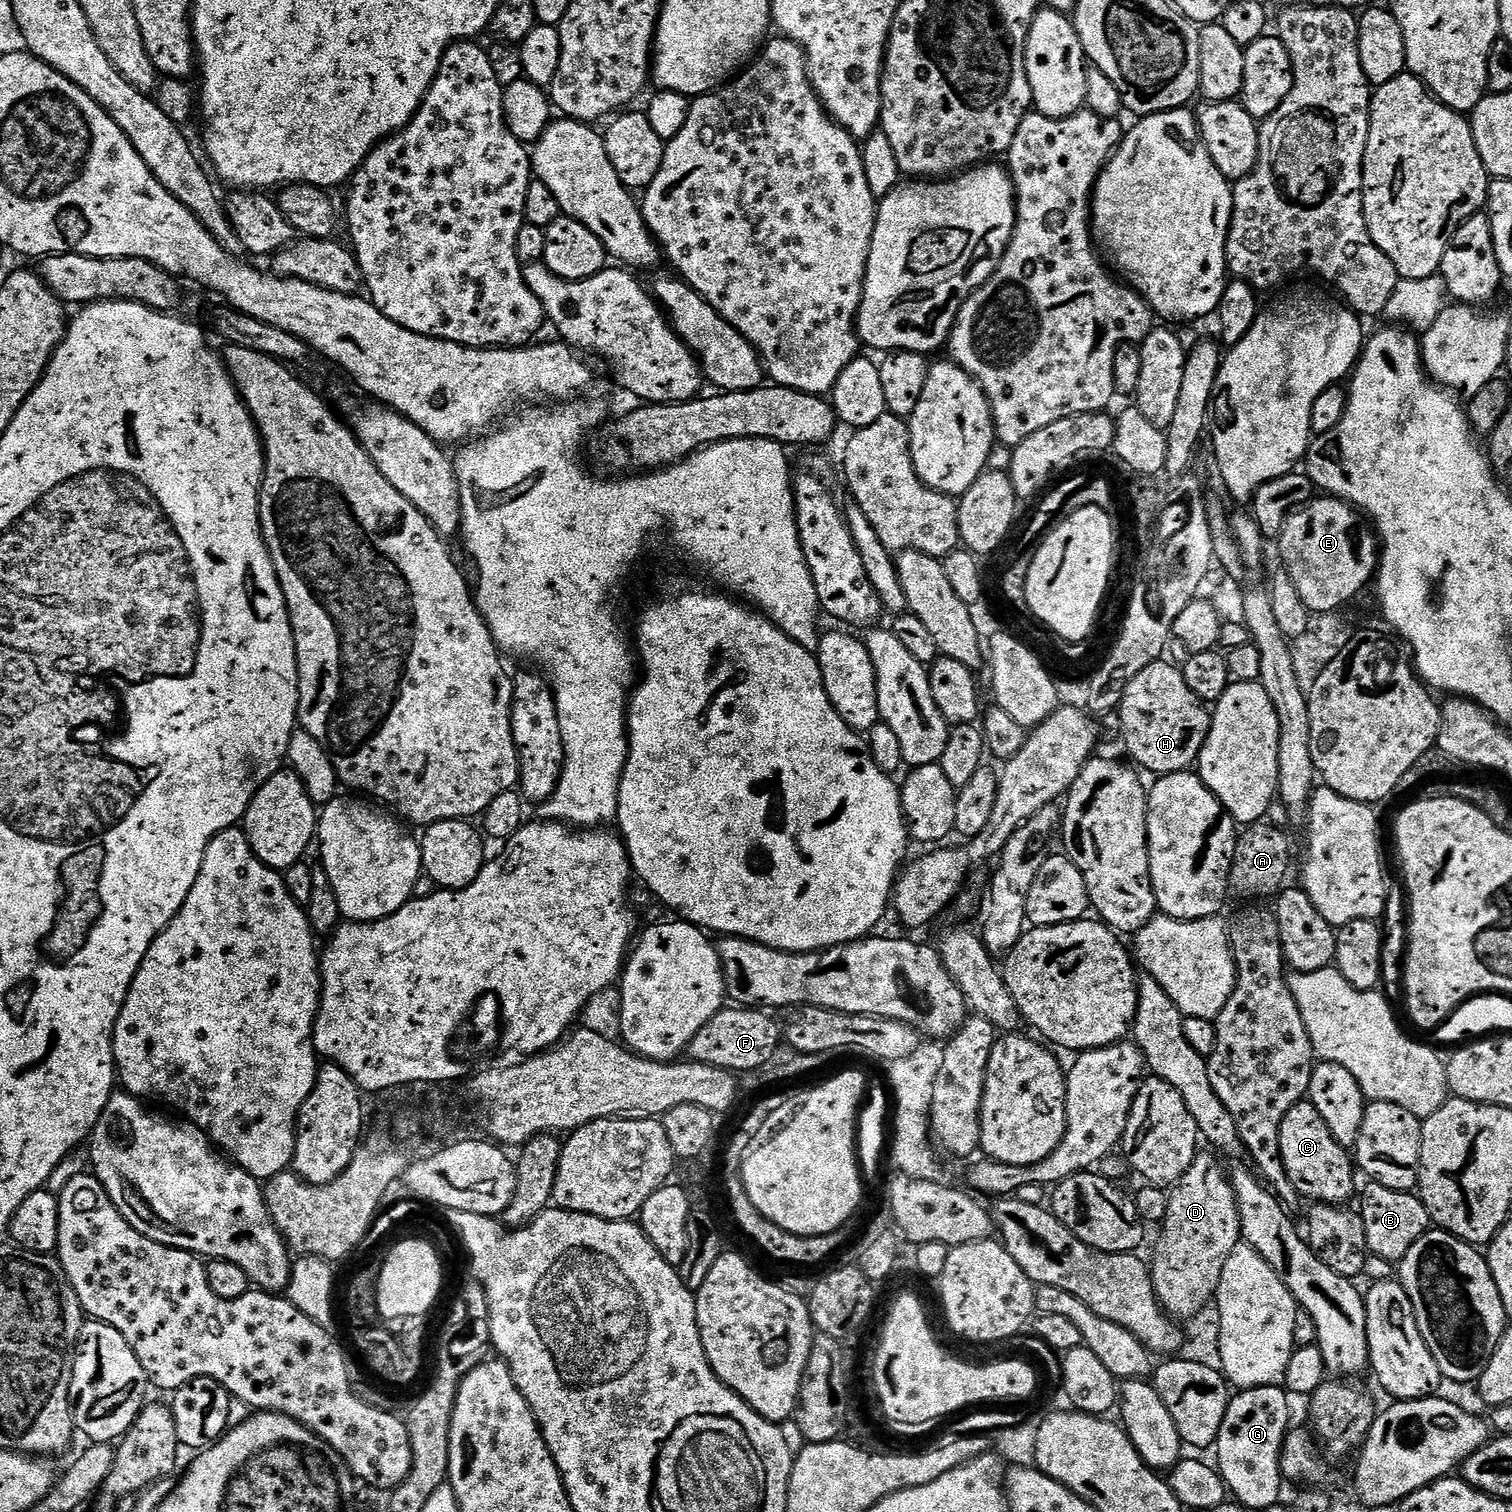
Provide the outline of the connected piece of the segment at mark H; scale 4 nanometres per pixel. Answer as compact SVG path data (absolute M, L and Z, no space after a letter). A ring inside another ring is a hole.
M1161 658L1146 666L1146 670L1126 686L1126 694L1120 699L1118 709L1124 744L1145 773L1189 771L1199 761L1212 725L1209 705L1198 699L1190 686L1186 686L1183 671L1166 661Z

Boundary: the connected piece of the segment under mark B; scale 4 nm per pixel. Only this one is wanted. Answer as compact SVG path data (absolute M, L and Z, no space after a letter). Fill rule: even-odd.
M1371 1182L1365 1185L1358 1196L1358 1211L1366 1226L1368 1251L1378 1258L1399 1262L1406 1258L1406 1250L1410 1250L1410 1246L1414 1246L1414 1242L1418 1242L1418 1238L1422 1238L1429 1231L1430 1221L1426 1206L1420 1201L1419 1195L1412 1192L1390 1190L1390 1186Z

